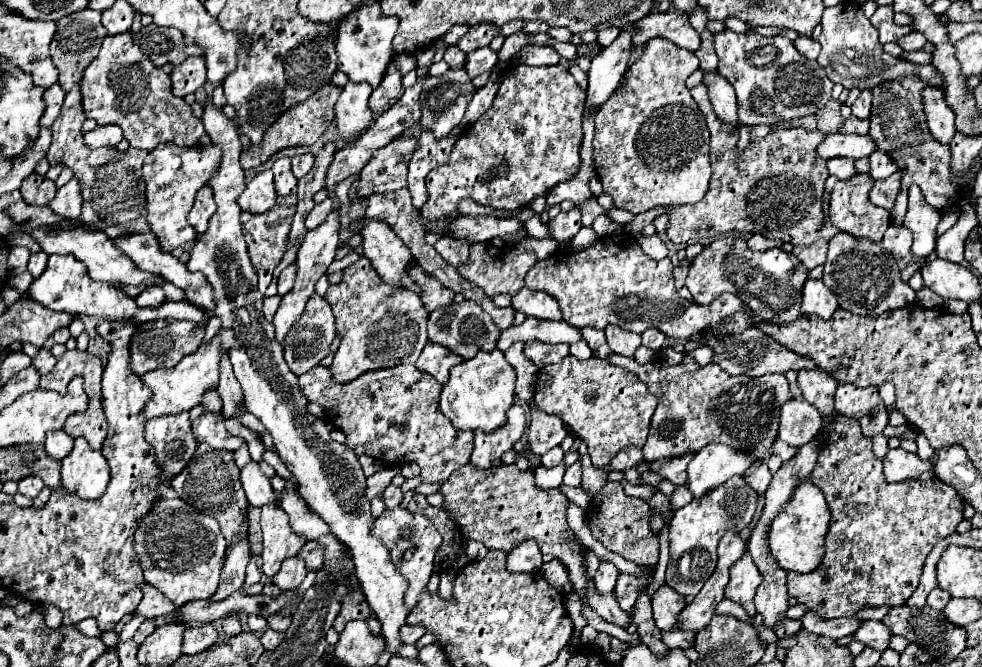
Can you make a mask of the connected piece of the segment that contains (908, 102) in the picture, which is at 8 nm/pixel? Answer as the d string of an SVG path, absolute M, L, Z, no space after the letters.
M904 78L904 80L886 82L874 88L872 94L874 94L874 102L872 102L872 116L868 118L870 120L868 136L876 140L876 150L886 152L902 172L902 186L894 200L894 206L890 208L892 224L894 226L902 224L908 208L908 188L912 184L920 188L922 196L932 208L938 208L940 212L954 210L962 200L964 186L960 184L960 176L954 174L950 168L950 160L952 160L950 146L938 144L938 140L928 130L922 102L920 102L920 80Z

